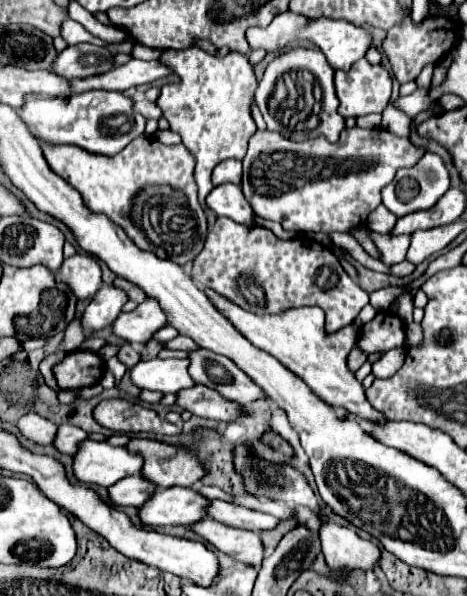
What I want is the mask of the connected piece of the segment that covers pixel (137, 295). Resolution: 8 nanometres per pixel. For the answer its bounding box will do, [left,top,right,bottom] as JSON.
[114,278,148,302]

